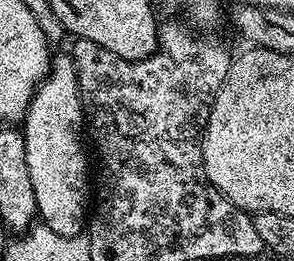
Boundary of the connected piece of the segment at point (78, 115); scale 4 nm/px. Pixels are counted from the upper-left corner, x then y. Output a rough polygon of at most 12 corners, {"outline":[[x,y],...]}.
{"outline":[[71,55],[51,61],[22,131],[39,219],[83,233],[86,121]]}

